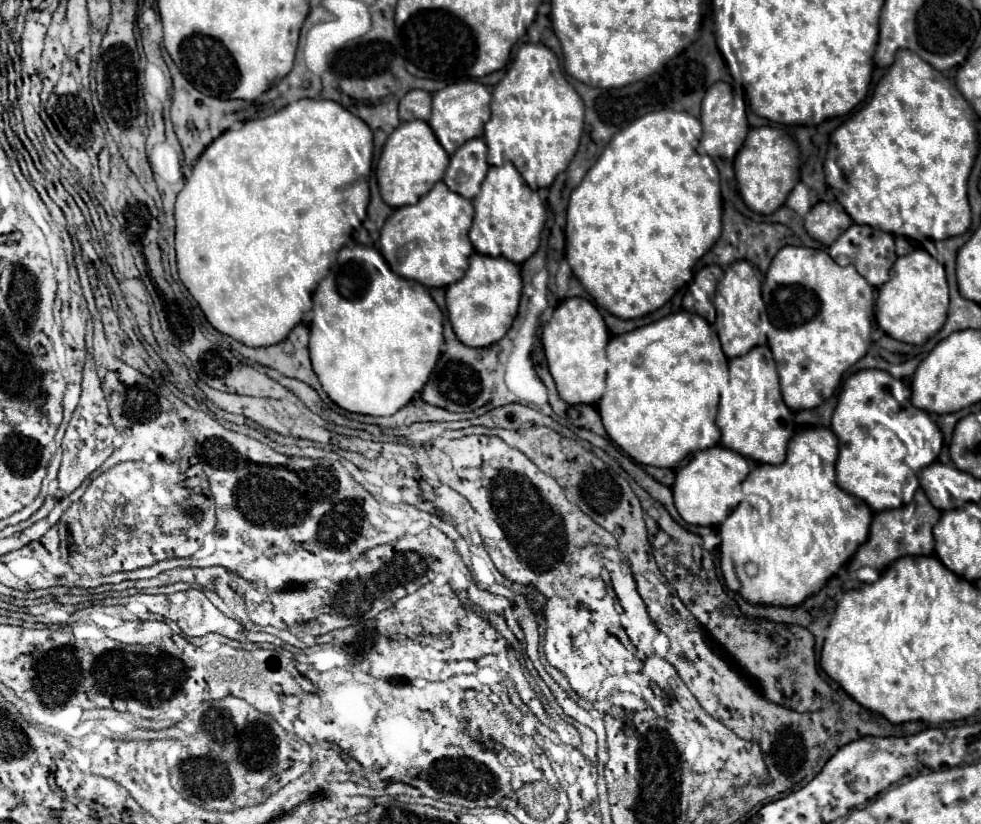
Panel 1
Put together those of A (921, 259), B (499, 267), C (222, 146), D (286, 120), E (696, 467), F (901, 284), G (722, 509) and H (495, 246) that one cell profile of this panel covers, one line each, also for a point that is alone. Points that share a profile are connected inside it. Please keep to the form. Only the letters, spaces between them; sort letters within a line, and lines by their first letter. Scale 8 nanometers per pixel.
A F
B
C D
E G
H

